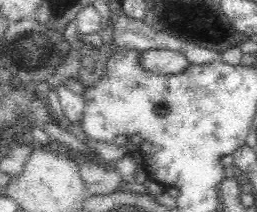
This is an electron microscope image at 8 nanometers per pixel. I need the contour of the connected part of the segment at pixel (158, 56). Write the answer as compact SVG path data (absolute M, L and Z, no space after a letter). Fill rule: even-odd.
M144 50L139 62L145 70L153 74L187 74L193 68L183 54L174 50Z

